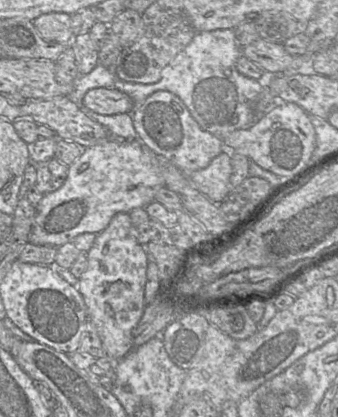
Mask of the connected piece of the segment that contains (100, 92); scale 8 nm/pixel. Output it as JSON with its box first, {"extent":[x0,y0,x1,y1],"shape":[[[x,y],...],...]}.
{"extent":[83,88,133,115],"shape":[[[93,88],[83,98],[83,106],[103,115],[130,113],[133,100],[115,88]]]}

